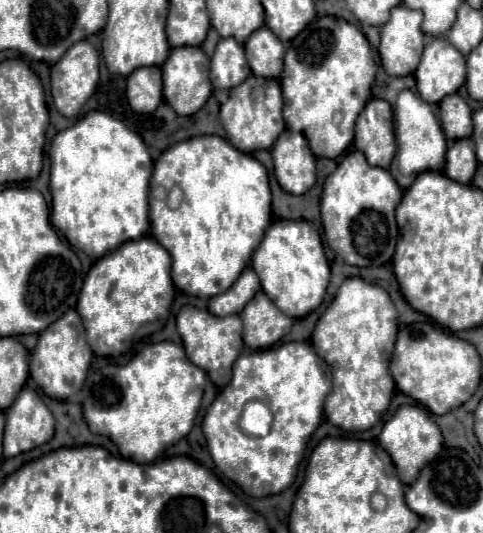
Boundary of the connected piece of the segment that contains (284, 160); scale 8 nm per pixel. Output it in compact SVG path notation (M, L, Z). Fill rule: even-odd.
M285 129L273 145L273 165L279 185L293 195L303 195L315 183L315 155L301 133Z

